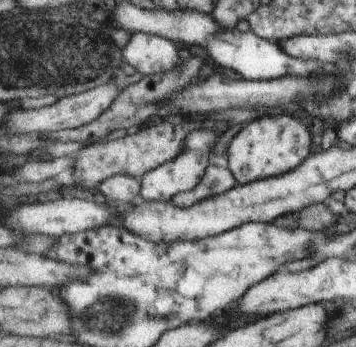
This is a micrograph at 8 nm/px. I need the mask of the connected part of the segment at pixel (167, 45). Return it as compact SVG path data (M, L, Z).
M135 33L122 52L125 61L145 76L172 71L181 62L179 46L161 35Z

